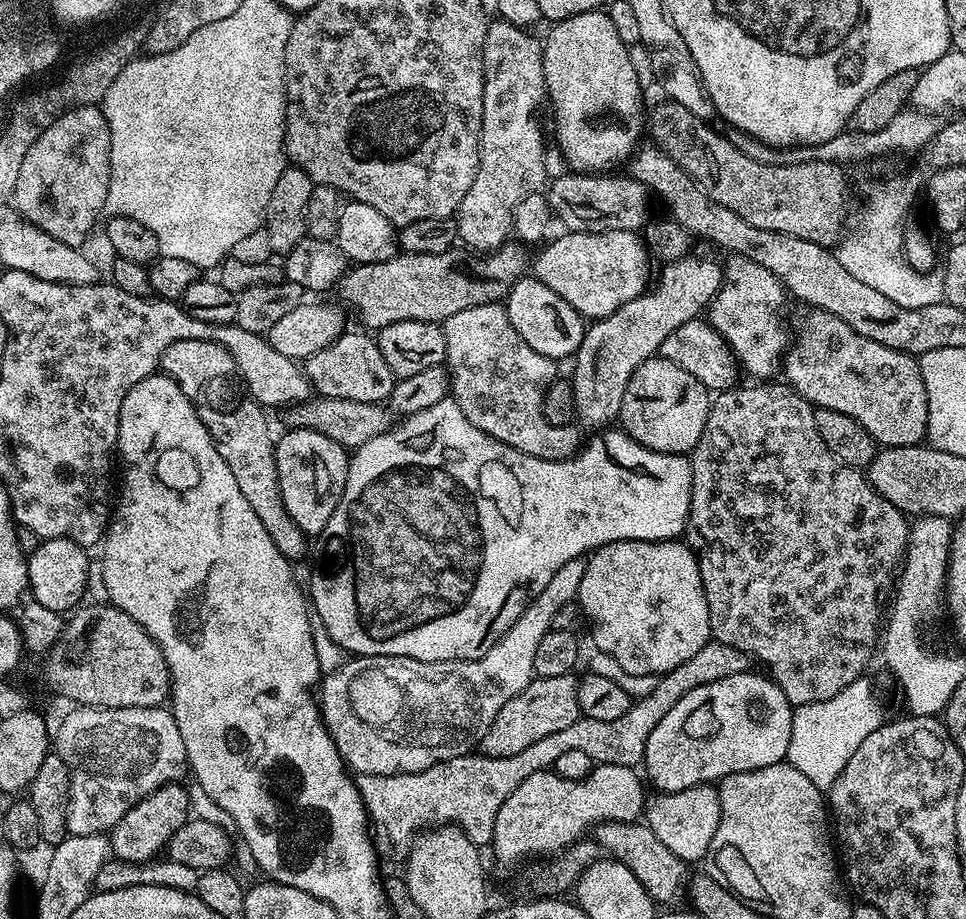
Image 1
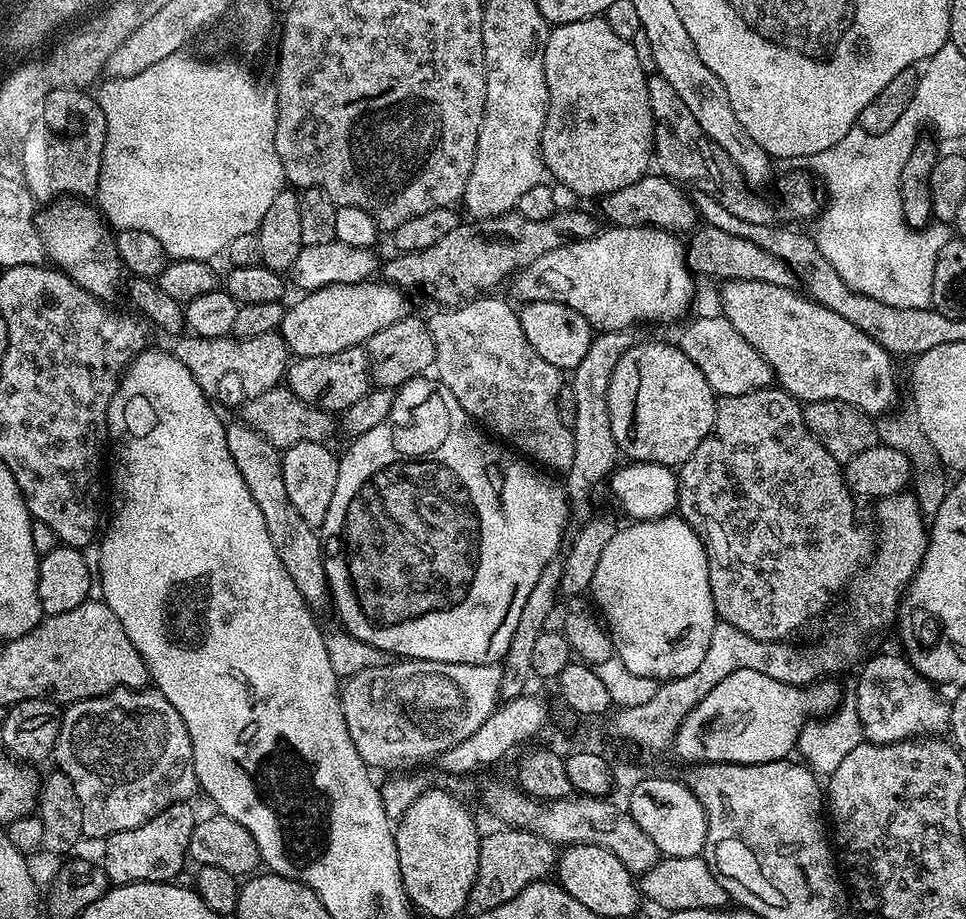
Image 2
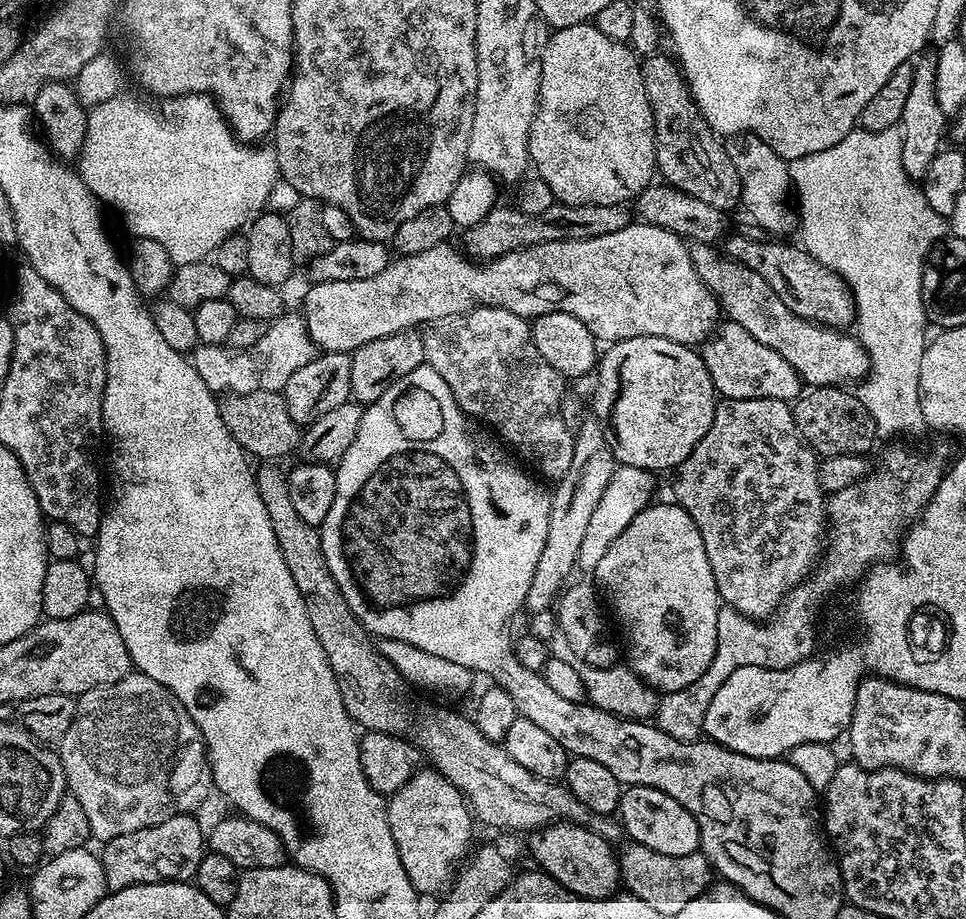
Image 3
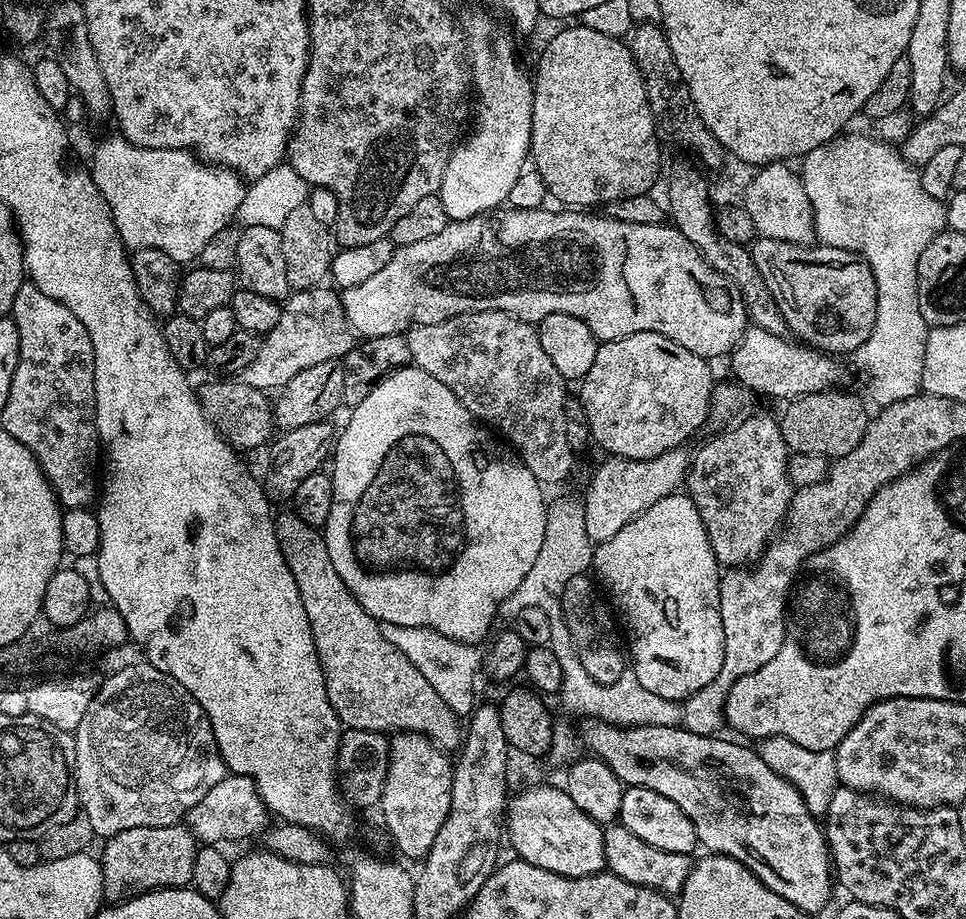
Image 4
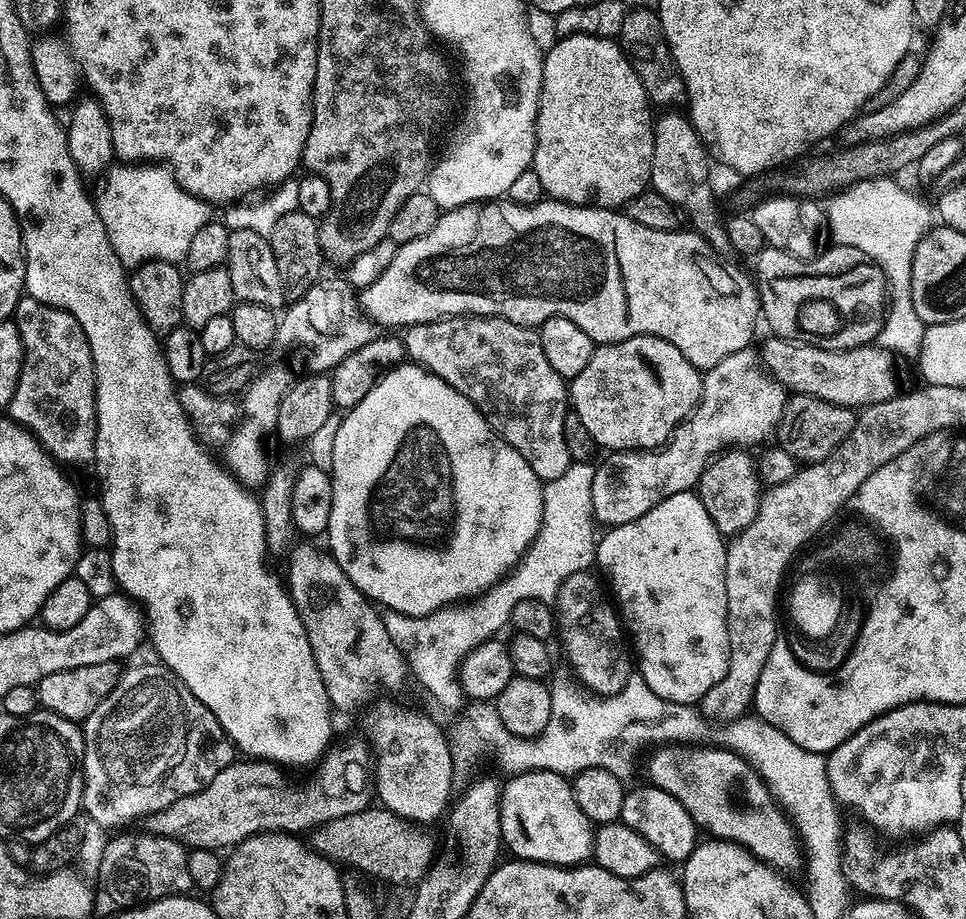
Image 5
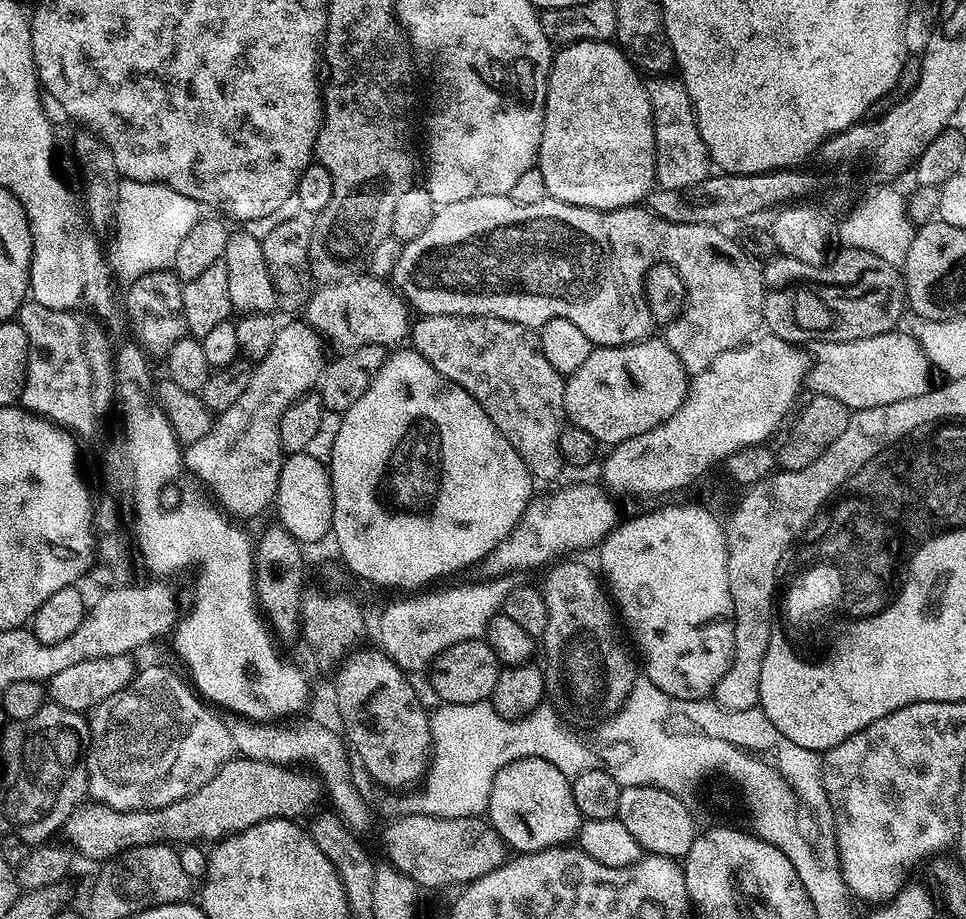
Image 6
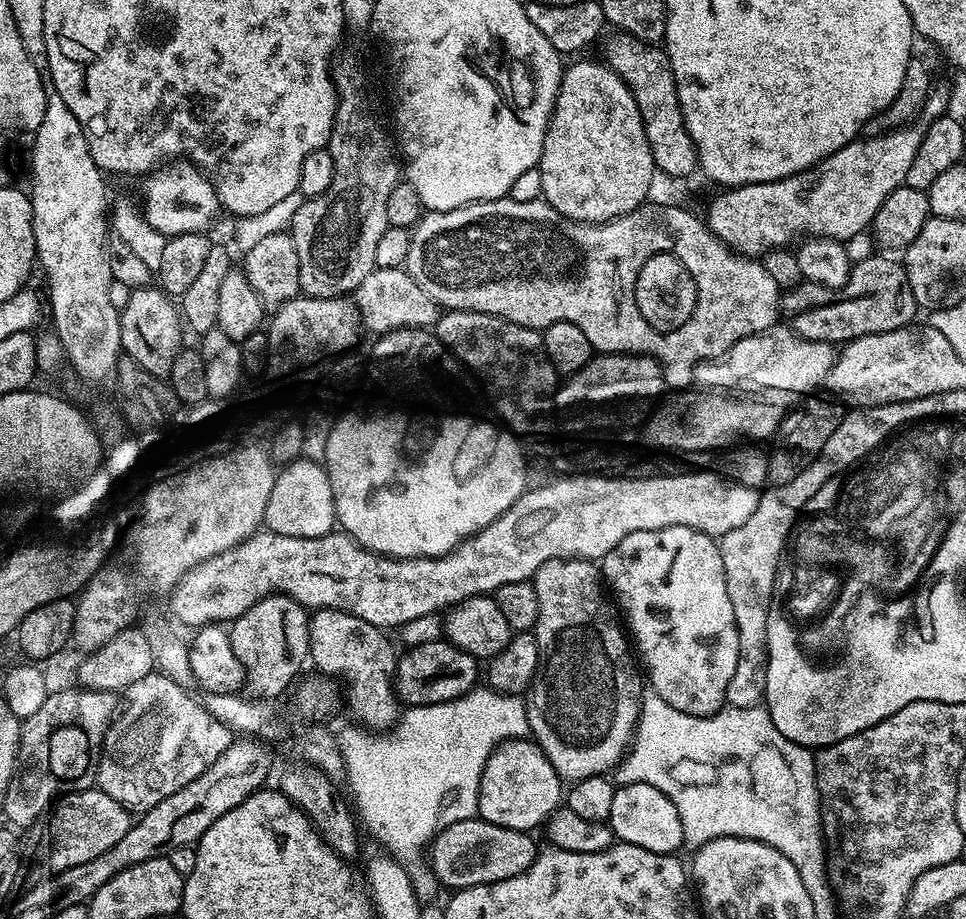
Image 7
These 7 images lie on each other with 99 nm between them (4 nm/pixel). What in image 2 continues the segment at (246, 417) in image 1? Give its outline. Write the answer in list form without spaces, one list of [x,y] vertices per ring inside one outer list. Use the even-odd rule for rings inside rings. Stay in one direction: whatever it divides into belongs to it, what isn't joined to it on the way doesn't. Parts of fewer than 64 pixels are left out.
[[[229,423],[224,433],[230,458],[234,458],[234,466],[238,466],[238,474],[242,474],[242,482],[246,484],[246,490],[250,490],[250,498],[254,498],[258,510],[262,512],[262,522],[270,532],[270,542],[274,544],[274,550],[278,550],[278,558],[282,566],[286,566],[286,574],[294,578],[294,586],[298,594],[302,594],[309,608],[327,609],[330,604],[330,593],[328,579],[324,573],[322,541],[317,529],[307,524],[286,498],[286,486],[282,482],[280,466],[281,453],[273,444],[266,442],[266,438],[262,438],[249,424]]]

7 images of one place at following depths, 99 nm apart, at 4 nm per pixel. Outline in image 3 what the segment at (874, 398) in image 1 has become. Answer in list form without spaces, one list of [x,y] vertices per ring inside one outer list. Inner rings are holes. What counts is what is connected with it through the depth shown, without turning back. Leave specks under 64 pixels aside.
[[[693,243],[689,247],[688,253],[694,262],[694,270],[698,274],[698,278],[702,278],[705,286],[714,293],[723,315],[729,320],[738,322],[738,326],[742,326],[742,330],[747,330],[751,336],[758,338],[758,342],[762,342],[762,346],[770,346],[770,350],[782,354],[782,358],[786,358],[786,362],[790,362],[790,366],[794,366],[794,370],[805,385],[812,388],[848,386],[851,385],[851,380],[860,382],[867,376],[868,355],[855,335],[838,328],[827,328],[825,324],[815,324],[813,320],[804,320],[800,316],[796,316],[794,310],[790,310],[790,306],[786,306],[786,302],[782,302],[782,298],[778,298],[778,294],[774,294],[774,290],[770,290],[770,282],[766,282],[766,278],[762,278],[762,274],[754,274],[754,270],[742,266],[737,260],[731,260],[724,255],[719,247],[711,244]]]

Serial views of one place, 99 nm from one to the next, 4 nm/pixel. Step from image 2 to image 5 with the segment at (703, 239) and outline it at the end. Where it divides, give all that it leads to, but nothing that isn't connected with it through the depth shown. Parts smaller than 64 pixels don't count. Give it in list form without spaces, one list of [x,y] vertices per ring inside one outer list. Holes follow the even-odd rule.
[[[836,244],[828,246],[821,251],[820,255],[815,256],[813,260],[799,260],[790,254],[786,254],[777,248],[765,246],[754,257],[756,264],[756,272],[754,271],[754,279],[756,282],[756,290],[760,293],[760,311],[762,313],[763,323],[768,323],[768,332],[773,336],[780,336],[784,340],[791,340],[801,344],[812,344],[816,348],[825,348],[831,352],[845,352],[851,348],[862,348],[871,345],[873,341],[879,337],[882,326],[884,325],[884,316],[888,313],[888,304],[890,301],[890,289],[886,274],[882,274],[882,270],[873,260],[869,260],[866,254],[862,254],[862,250],[854,250],[854,246],[846,246],[845,244]]]

